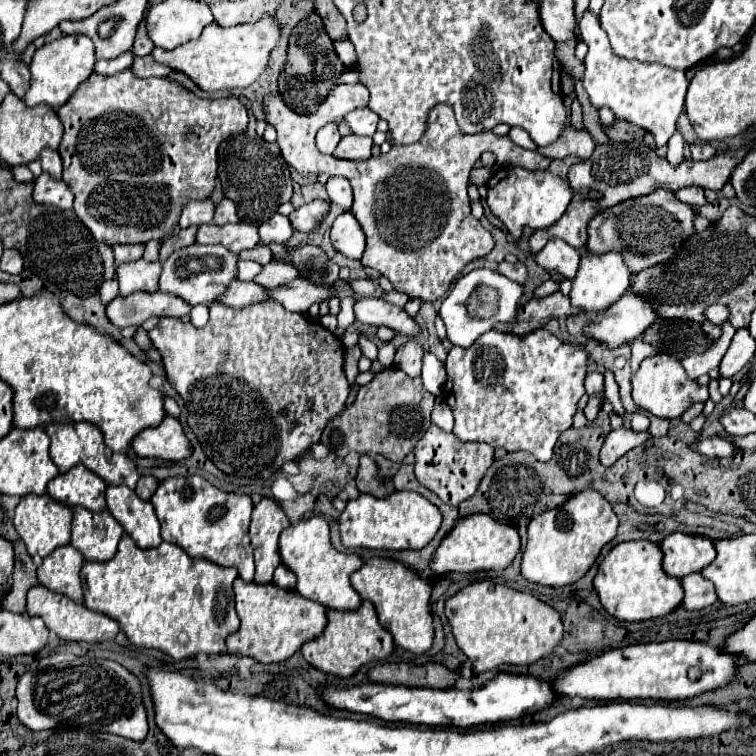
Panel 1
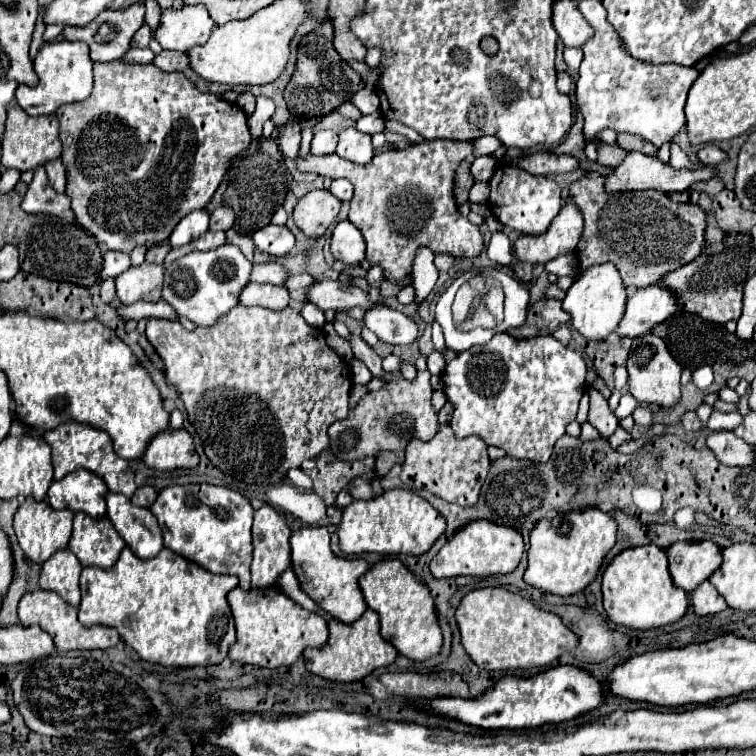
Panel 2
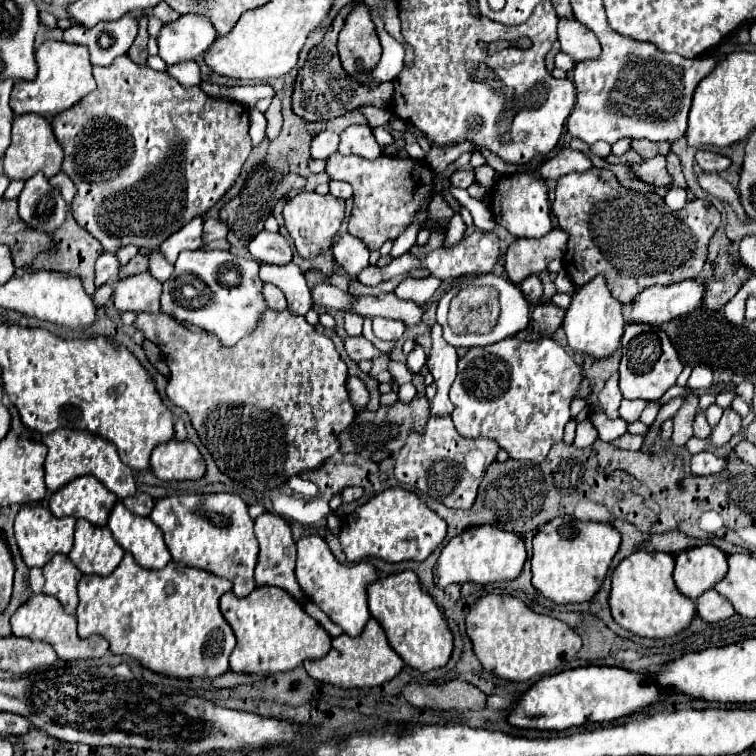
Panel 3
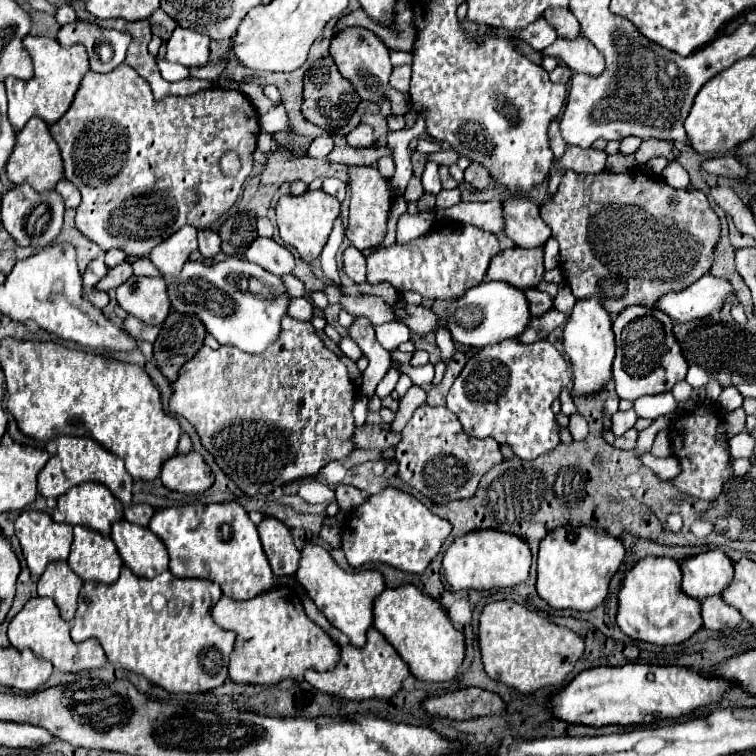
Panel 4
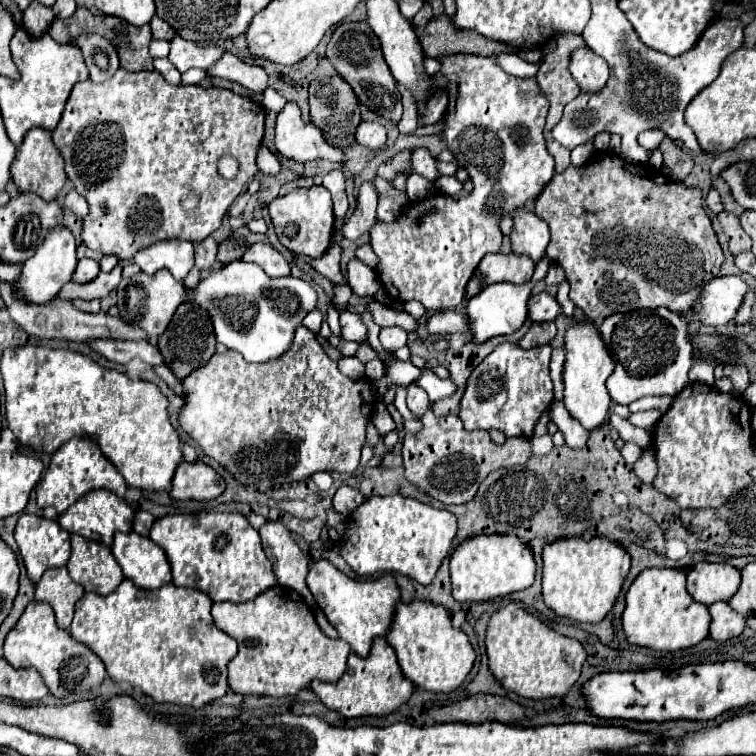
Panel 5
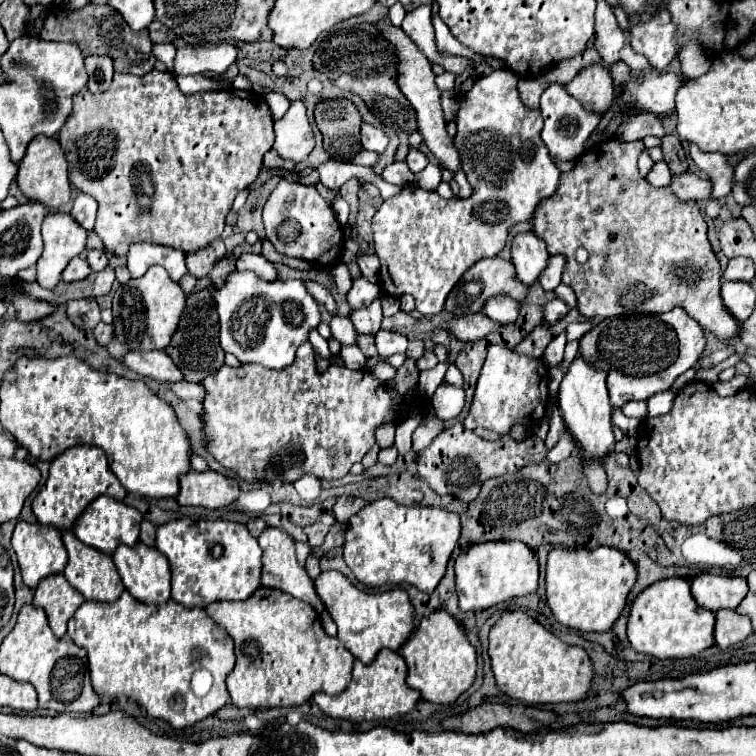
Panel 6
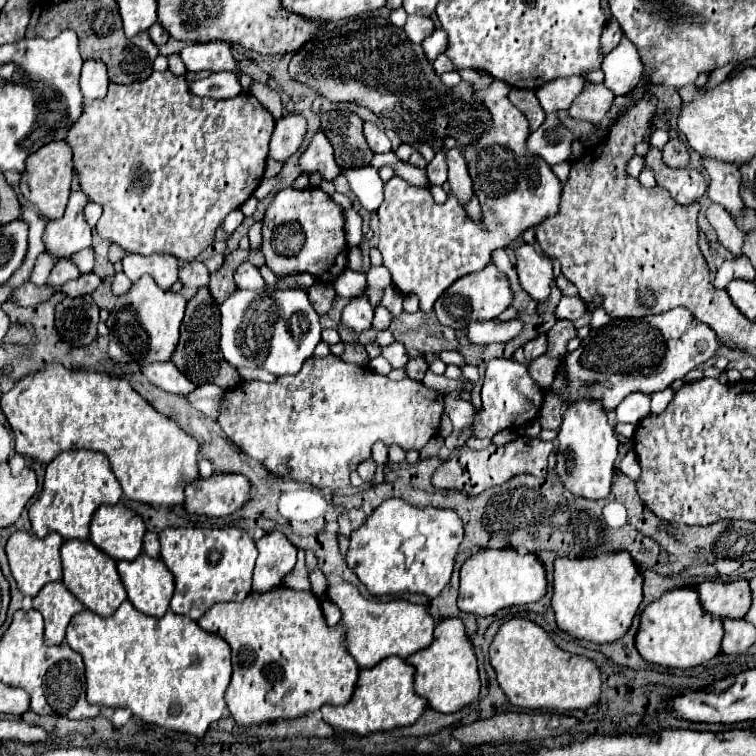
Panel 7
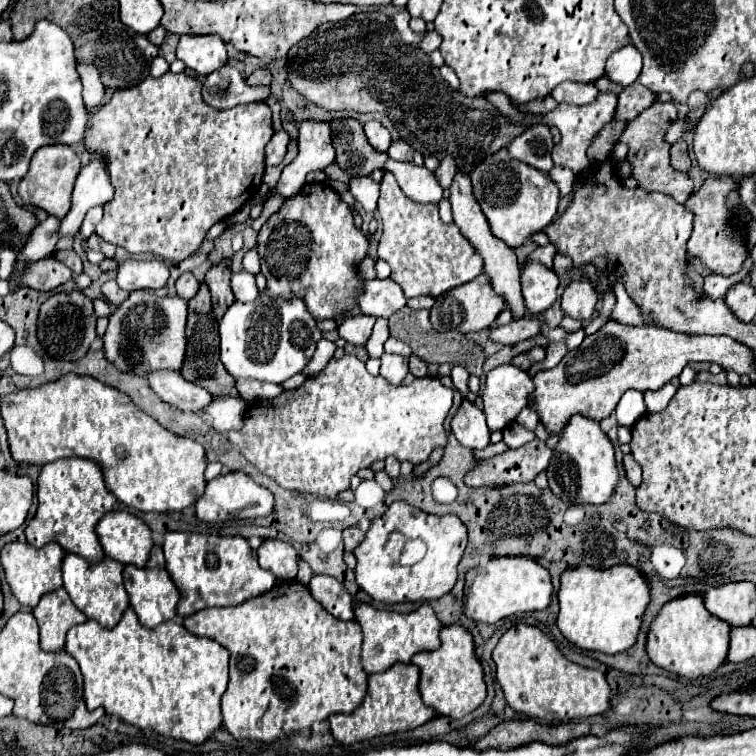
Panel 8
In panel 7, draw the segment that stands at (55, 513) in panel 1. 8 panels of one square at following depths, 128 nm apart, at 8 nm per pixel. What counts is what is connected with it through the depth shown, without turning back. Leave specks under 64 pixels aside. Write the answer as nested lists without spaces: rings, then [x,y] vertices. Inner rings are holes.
[[[16,532],[16,534],[12,534],[8,538],[8,544],[6,544],[8,564],[10,564],[12,576],[16,580],[16,586],[24,596],[34,598],[44,584],[62,580],[60,546],[62,546],[62,538],[58,534],[48,534],[46,538],[36,538],[32,534],[28,534],[28,532]]]

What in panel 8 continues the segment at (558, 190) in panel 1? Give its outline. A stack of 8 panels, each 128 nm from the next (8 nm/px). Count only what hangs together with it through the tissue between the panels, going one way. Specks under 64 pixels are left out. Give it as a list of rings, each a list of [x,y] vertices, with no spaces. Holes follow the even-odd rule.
[[[528,264],[522,268],[522,296],[530,314],[544,314],[556,302],[558,276],[542,264]]]

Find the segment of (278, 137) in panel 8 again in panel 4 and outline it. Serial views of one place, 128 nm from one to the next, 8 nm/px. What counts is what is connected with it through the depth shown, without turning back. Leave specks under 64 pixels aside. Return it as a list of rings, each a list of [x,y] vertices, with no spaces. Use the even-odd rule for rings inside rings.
[[[282,104],[272,108],[268,114],[260,116],[260,130],[274,134],[276,132],[290,132],[287,113]],[[320,136],[320,138],[314,138],[306,150],[306,154],[310,158],[326,158],[330,152],[332,152],[334,144],[332,144],[332,138],[330,136]]]

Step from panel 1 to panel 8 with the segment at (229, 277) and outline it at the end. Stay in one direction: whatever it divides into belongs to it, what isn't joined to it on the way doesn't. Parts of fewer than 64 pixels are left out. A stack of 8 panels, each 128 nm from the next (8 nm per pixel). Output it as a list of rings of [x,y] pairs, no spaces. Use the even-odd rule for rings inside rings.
[[[260,294],[252,304],[234,302],[220,320],[220,360],[236,380],[252,378],[280,384],[308,366],[320,338],[322,334],[316,328],[316,320],[302,300],[270,300],[266,294]]]

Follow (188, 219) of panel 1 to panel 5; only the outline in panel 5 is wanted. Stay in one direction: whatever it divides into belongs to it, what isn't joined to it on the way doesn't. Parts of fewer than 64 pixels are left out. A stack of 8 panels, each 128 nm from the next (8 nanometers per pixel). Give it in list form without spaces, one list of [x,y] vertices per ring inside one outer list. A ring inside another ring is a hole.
[[[166,240],[140,248],[134,262],[144,274],[154,274],[160,268],[168,268],[176,280],[184,280],[194,266],[194,244],[186,240]]]

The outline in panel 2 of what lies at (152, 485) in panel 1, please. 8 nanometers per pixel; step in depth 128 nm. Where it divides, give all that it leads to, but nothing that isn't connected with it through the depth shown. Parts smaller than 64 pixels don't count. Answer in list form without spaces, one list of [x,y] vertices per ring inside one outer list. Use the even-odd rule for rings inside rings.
[[[140,486],[140,488],[134,492],[134,496],[130,498],[130,502],[136,504],[136,506],[150,508],[150,506],[154,504],[156,496],[158,496],[158,492],[156,492],[152,486]]]

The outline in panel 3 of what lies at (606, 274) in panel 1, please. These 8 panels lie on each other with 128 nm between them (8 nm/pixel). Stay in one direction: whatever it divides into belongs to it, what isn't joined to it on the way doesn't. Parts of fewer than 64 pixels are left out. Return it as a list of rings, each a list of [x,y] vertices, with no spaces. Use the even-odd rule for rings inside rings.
[[[596,276],[594,280],[584,284],[584,288],[576,290],[570,308],[566,310],[562,328],[566,332],[568,346],[574,352],[592,356],[596,360],[604,360],[604,358],[610,358],[616,352],[616,348],[620,346],[624,324],[626,324],[626,320],[622,316],[622,306],[608,292],[604,276]]]

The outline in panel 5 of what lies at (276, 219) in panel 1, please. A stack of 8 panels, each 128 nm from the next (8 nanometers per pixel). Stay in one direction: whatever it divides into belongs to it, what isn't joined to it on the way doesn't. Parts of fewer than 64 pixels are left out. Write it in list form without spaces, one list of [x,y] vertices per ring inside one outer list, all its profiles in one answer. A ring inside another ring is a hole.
[[[252,244],[244,252],[242,260],[260,264],[270,278],[280,278],[280,276],[288,276],[290,274],[288,260],[276,248],[272,248],[272,244]]]

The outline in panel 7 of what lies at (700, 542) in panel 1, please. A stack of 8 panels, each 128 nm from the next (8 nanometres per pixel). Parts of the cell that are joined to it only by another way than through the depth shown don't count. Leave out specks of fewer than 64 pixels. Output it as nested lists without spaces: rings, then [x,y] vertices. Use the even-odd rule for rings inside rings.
[[[746,580],[736,582],[702,582],[698,586],[700,604],[706,612],[718,618],[744,618],[752,604],[750,584]]]

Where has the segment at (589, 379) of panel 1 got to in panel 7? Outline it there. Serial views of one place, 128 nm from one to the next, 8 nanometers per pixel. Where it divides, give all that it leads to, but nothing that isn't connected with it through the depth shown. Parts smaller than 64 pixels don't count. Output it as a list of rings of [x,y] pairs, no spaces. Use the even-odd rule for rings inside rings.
[[[666,388],[664,392],[654,392],[654,394],[650,394],[650,398],[652,398],[652,412],[656,412],[656,414],[660,414],[660,412],[664,412],[666,410],[666,406],[668,406],[668,402],[674,398],[674,390],[672,388]]]

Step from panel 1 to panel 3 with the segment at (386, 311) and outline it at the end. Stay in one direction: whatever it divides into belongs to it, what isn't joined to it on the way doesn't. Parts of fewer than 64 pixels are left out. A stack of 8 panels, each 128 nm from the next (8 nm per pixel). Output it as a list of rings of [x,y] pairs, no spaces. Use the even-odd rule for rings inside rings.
[[[374,318],[372,322],[372,330],[376,334],[376,338],[380,340],[400,340],[404,334],[404,324],[400,324],[400,320],[388,320],[388,318]]]

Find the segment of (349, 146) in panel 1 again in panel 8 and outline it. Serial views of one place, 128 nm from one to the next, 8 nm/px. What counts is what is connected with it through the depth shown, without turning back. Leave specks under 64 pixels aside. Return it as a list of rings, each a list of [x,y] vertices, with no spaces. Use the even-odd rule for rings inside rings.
[[[370,120],[364,124],[364,132],[368,136],[368,142],[378,150],[378,152],[386,152],[390,146],[390,132],[378,122],[378,120]]]

